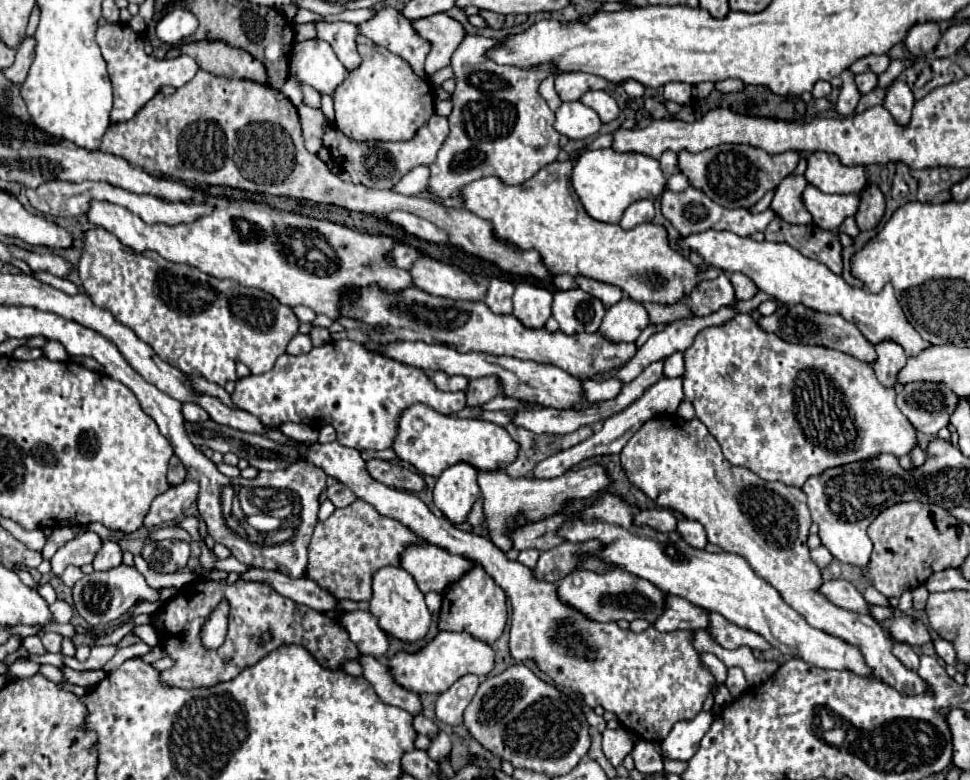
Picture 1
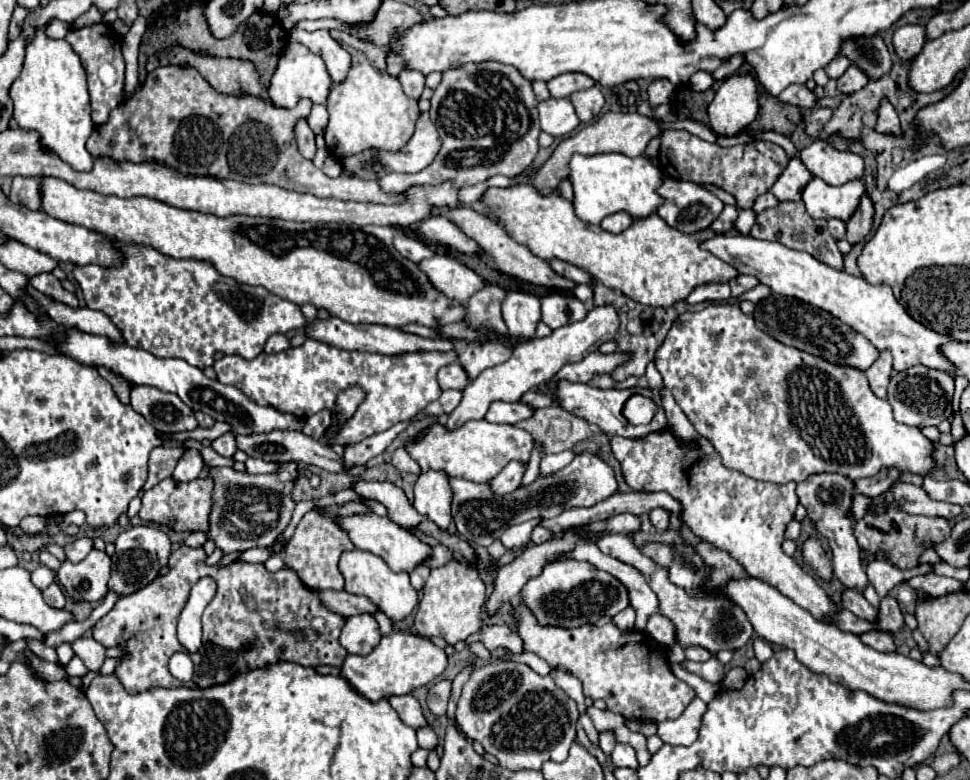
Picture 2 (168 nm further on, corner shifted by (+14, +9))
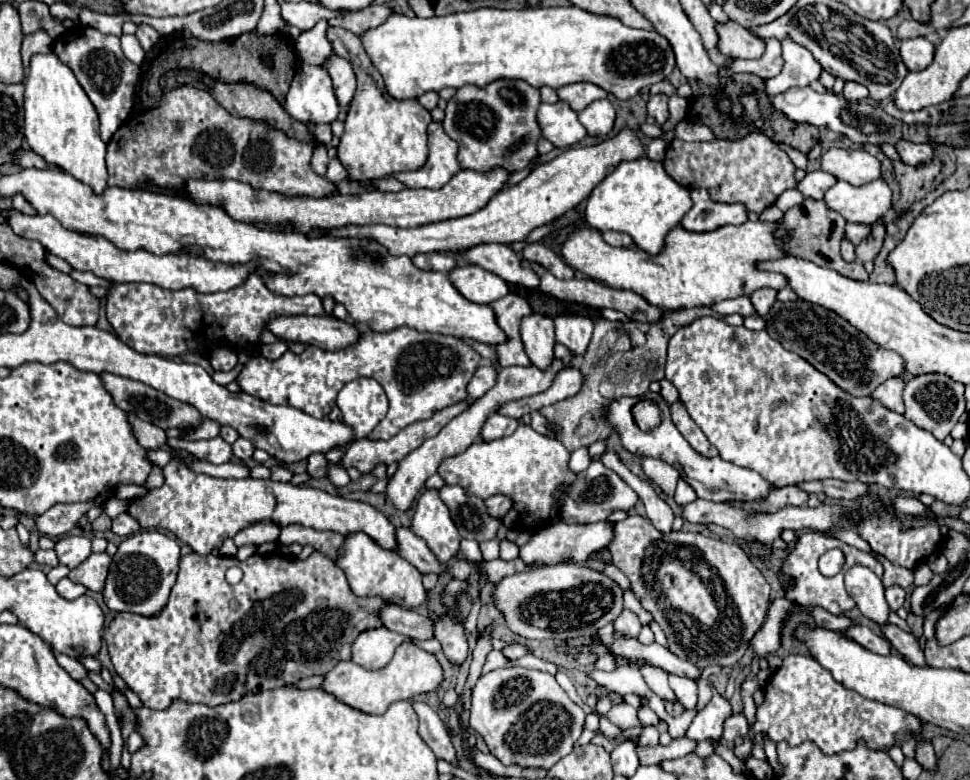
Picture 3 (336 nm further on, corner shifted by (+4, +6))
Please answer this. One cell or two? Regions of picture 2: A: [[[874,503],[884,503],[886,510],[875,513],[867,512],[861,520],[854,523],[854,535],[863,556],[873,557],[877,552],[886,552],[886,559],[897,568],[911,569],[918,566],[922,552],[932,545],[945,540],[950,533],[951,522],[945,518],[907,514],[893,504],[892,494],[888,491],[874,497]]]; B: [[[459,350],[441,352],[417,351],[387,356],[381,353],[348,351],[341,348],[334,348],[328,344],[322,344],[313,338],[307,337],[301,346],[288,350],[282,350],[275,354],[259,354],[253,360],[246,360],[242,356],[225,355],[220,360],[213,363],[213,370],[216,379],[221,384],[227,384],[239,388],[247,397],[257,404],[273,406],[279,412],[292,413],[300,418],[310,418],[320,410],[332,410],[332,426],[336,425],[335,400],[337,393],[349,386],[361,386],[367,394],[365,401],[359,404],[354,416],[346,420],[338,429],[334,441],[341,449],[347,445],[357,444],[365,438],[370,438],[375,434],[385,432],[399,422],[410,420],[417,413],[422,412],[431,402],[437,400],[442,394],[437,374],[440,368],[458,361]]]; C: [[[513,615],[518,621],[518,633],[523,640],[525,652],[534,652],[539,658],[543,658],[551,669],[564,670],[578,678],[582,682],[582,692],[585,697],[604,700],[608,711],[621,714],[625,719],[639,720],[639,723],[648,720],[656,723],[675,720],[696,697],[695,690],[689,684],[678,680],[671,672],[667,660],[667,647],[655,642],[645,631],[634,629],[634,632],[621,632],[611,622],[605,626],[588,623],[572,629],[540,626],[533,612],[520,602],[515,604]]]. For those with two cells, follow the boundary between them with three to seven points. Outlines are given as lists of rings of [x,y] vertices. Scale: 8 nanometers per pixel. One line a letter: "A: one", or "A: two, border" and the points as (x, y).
A: one
B: one
C: one

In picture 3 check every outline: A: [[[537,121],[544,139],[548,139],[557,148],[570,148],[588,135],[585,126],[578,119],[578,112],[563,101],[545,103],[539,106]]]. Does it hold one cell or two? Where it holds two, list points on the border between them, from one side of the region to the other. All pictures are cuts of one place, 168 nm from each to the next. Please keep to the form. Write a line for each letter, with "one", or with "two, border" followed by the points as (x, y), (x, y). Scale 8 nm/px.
A: one

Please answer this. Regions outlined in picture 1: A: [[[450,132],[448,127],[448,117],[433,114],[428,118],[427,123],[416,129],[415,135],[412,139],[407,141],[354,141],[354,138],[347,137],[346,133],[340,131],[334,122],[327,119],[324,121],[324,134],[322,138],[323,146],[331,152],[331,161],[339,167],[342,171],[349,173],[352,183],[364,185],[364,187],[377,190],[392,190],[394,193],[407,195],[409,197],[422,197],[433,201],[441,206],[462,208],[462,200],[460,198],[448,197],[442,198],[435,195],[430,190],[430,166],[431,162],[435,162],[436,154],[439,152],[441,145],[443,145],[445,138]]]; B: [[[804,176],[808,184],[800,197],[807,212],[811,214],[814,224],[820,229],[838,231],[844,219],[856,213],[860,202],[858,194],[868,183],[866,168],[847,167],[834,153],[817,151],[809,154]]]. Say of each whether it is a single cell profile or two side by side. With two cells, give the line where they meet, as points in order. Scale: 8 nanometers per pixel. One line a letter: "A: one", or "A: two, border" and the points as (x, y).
A: two, border (429, 166), (426, 164), (416, 164), (392, 189)
B: two, border (808, 184), (813, 184), (823, 192), (857, 194)

